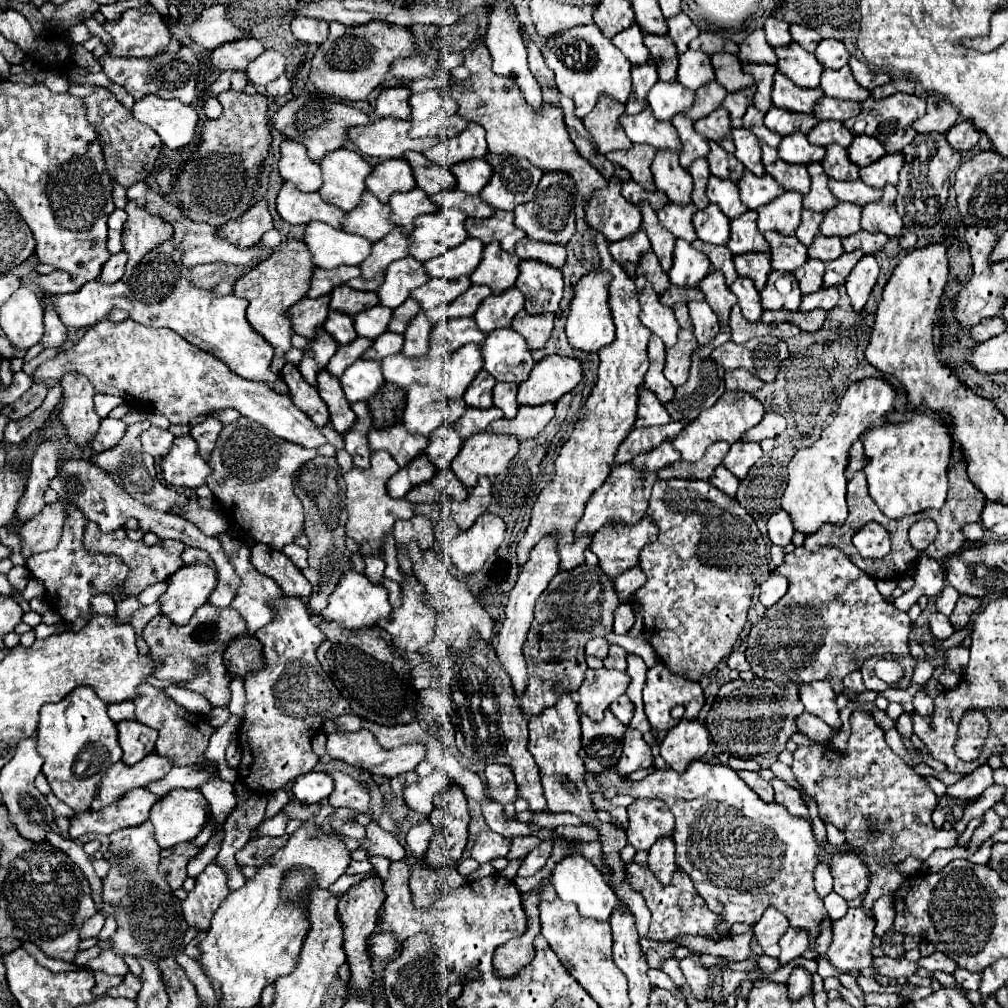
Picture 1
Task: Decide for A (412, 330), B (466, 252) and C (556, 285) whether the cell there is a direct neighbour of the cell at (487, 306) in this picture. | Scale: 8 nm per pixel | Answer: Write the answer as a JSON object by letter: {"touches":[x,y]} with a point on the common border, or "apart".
{"A":"apart","B":"apart","C":{"touches":[522,295]}}

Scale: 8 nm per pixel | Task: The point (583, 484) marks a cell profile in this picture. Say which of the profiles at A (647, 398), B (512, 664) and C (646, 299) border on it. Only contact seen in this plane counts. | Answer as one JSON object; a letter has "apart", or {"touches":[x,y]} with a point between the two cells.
{"A":{"touches":[637,404]},"B":{"touches":[554,547]},"C":{"touches":[639,314]}}

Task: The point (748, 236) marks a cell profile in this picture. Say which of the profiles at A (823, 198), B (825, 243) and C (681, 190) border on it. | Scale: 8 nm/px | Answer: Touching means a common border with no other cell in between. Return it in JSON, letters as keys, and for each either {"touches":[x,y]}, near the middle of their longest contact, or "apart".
{"A":"apart","B":"apart","C":"apart"}

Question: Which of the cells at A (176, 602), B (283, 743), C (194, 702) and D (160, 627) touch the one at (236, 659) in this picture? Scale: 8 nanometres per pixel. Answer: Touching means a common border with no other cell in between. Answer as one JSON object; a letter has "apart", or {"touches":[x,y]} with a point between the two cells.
{"A":"apart","B":{"touches":[261,654]},"C":"apart","D":{"touches":[226,648]}}

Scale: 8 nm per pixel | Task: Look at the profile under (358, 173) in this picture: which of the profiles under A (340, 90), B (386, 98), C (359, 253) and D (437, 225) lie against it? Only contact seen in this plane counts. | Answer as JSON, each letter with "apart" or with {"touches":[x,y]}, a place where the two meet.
{"A":"apart","B":"apart","C":"apart","D":"apart"}

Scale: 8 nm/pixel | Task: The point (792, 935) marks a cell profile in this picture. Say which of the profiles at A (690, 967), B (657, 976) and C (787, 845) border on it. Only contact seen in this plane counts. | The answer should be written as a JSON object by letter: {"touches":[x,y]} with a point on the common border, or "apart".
{"A":"apart","B":"apart","C":{"touches":[802,931]}}

